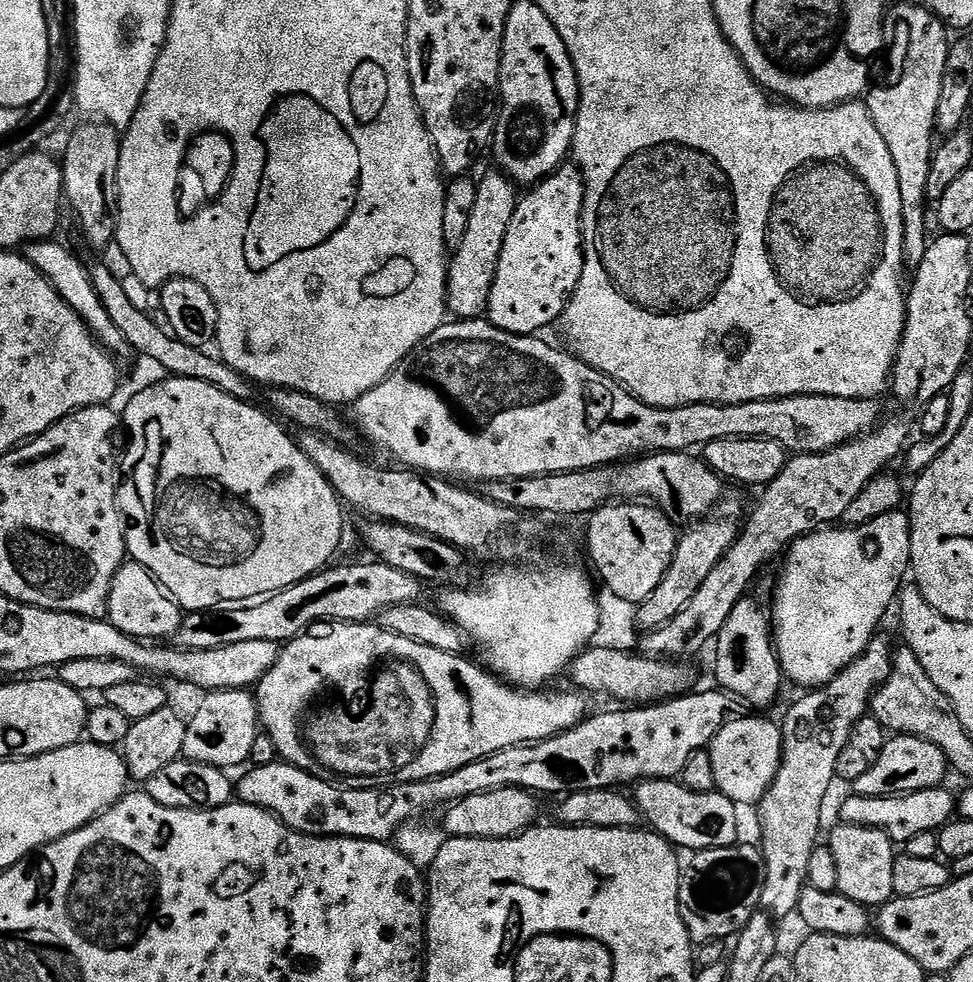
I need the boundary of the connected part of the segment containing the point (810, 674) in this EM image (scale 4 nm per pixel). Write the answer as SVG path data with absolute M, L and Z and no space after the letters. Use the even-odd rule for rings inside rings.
M904 510L887 512L878 518L874 518L868 524L859 526L828 526L823 530L814 531L806 536L800 536L793 541L787 549L788 561L780 572L780 581L776 584L776 602L772 604L772 627L774 629L774 643L776 656L780 659L780 668L784 671L785 677L796 684L801 684L801 689L811 690L828 684L843 669L848 668L856 659L864 654L870 646L870 642L878 634L880 623L888 612L888 607L897 603L900 589L905 587L906 577L910 572L912 559L910 558L910 542L912 541L912 522L909 513Z

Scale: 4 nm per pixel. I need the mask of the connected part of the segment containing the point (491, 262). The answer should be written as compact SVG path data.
M491 170L484 177L479 177L476 189L478 199L474 201L474 211L470 214L470 223L466 230L466 238L462 238L462 246L451 253L448 261L448 298L446 307L453 312L453 317L462 320L475 320L483 317L488 311L490 290L494 286L494 274L498 270L498 258L502 254L502 242L506 238L506 229L510 226L510 218L514 218L514 210L518 199L517 185L513 184L503 172Z

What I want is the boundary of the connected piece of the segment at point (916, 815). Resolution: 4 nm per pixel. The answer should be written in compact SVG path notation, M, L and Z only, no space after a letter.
M941 786L931 788L930 790L918 790L905 796L857 796L855 794L849 794L840 804L840 817L838 817L838 820L841 824L877 828L886 833L894 842L907 842L910 838L915 838L917 834L936 832L957 815L957 797L955 795L951 796L946 789L947 787Z

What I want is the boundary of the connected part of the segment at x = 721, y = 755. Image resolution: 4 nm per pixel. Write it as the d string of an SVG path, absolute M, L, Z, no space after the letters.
M756 714L748 715L752 716L741 715L728 720L706 749L710 766L714 766L716 791L730 798L737 806L759 805L778 774L784 753L781 725L777 721L775 724L772 720L759 720Z

